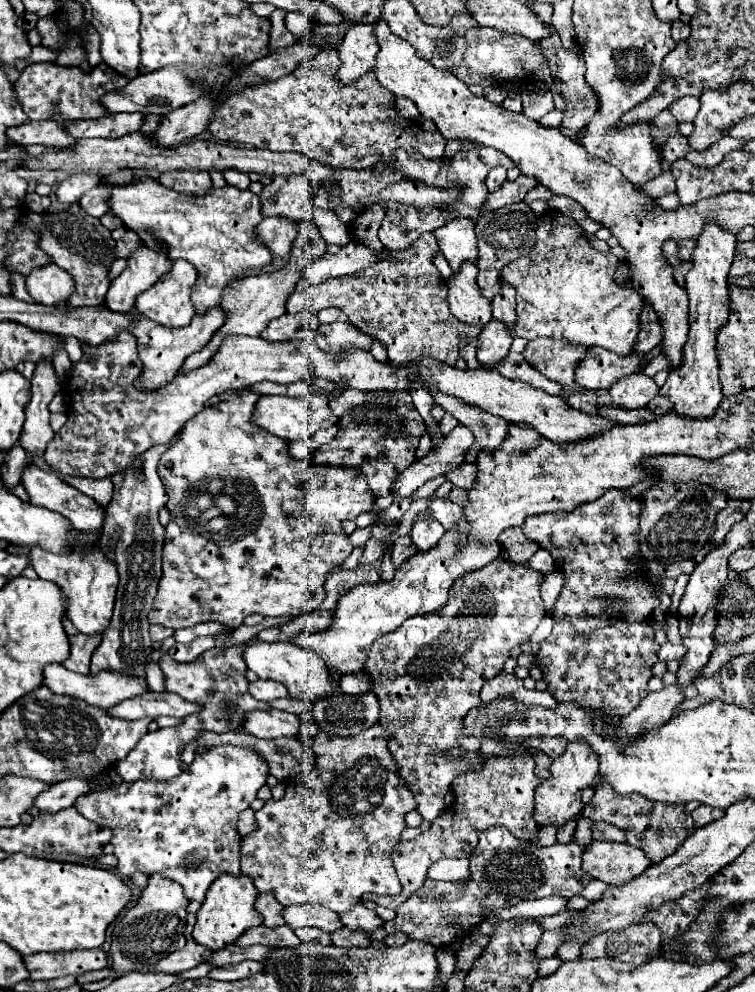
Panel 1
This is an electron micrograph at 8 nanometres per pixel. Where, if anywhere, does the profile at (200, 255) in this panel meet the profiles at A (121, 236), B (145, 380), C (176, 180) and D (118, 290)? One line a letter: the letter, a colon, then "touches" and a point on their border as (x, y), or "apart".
A: touches (134, 231)
B: touches (207, 310)
C: touches (183, 193)
D: touches (150, 245)

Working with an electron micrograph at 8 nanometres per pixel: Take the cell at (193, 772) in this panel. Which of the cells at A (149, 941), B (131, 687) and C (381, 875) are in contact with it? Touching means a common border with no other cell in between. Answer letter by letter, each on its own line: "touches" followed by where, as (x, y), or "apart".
A: touches (174, 881)
B: apart
C: touches (240, 856)

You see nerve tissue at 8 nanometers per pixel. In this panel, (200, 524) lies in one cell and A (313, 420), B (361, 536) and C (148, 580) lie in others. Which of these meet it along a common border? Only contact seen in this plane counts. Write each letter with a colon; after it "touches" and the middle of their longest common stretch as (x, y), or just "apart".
A: touches (264, 429)
B: touches (350, 541)
C: touches (160, 576)

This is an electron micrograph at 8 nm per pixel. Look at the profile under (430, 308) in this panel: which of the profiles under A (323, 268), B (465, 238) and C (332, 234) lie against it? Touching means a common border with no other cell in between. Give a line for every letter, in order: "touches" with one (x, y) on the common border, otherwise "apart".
A: touches (350, 273)
B: touches (436, 241)
C: touches (349, 232)

